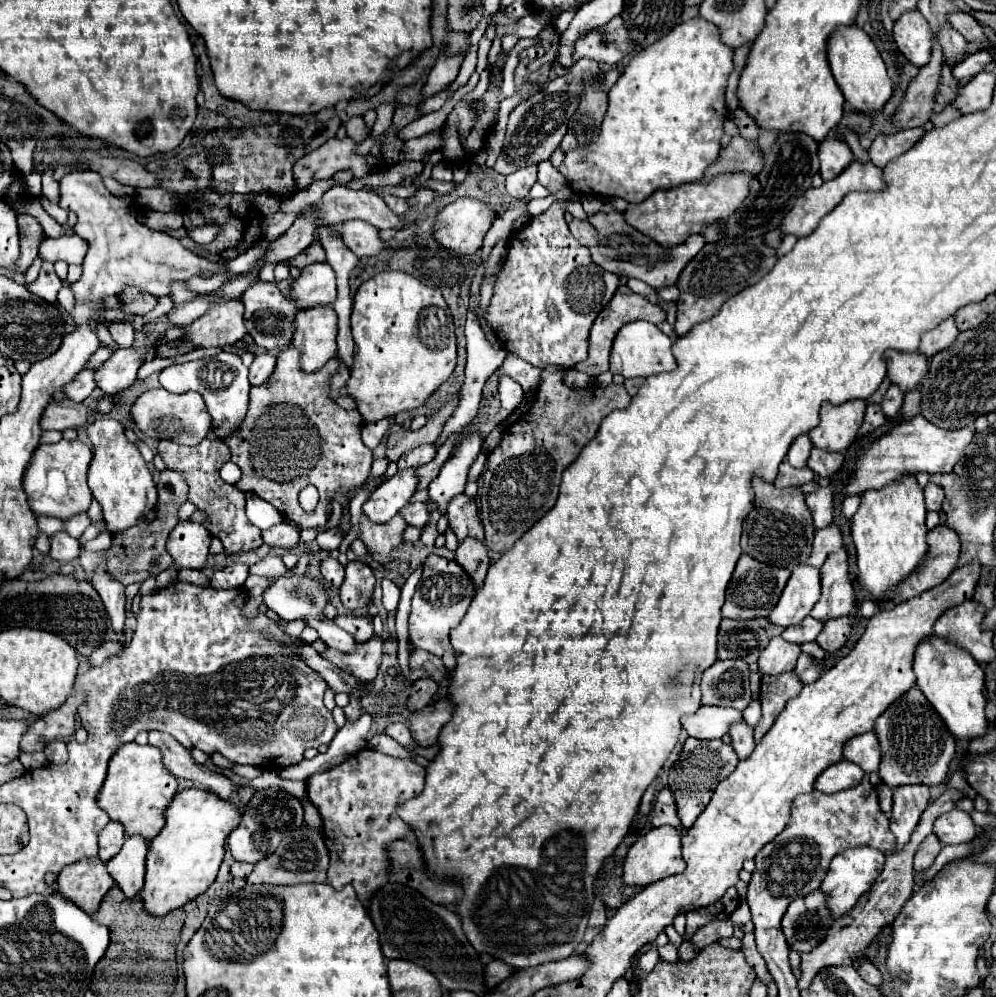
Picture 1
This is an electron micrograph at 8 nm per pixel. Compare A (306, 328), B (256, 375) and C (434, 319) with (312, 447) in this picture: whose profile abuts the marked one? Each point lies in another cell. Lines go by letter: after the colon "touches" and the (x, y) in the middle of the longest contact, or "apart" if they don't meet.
A: touches (300, 362)
B: touches (269, 375)
C: touches (360, 414)

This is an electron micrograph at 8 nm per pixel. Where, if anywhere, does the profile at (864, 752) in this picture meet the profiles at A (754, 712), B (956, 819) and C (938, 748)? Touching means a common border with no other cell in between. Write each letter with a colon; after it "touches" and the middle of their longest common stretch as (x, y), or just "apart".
A: apart
B: apart
C: touches (879, 750)

